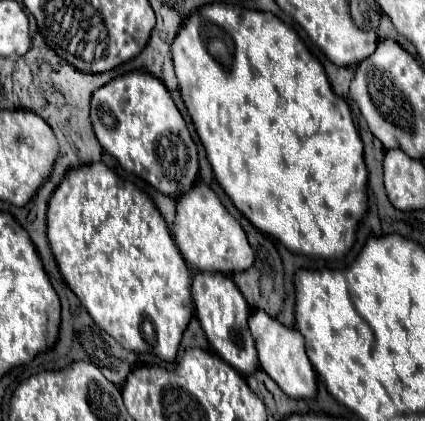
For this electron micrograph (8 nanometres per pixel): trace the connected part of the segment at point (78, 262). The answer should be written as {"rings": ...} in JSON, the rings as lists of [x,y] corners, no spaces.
{"rings":[[[101,163],[73,169],[49,199],[47,235],[67,285],[103,331],[129,351],[151,353],[163,361],[175,359],[181,335],[195,313],[191,269],[181,257],[159,209],[143,191],[137,187],[127,191],[119,175]]]}

